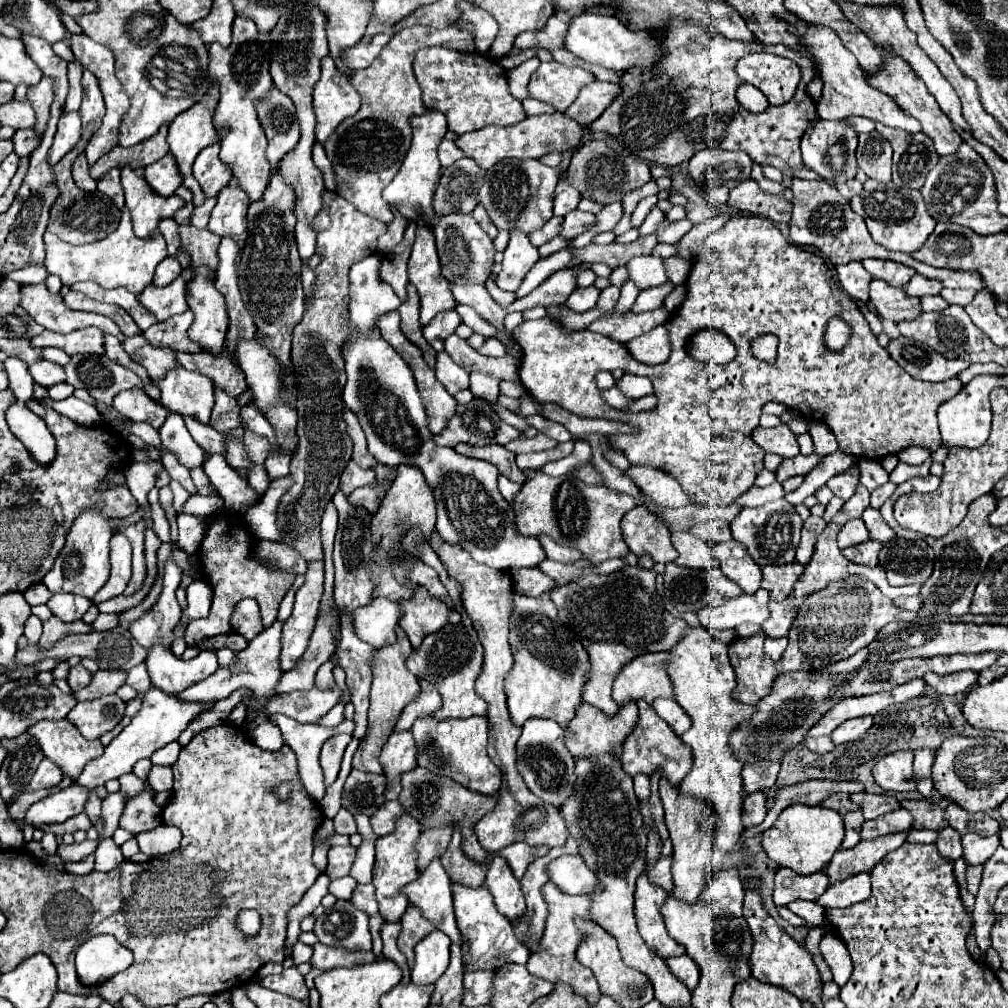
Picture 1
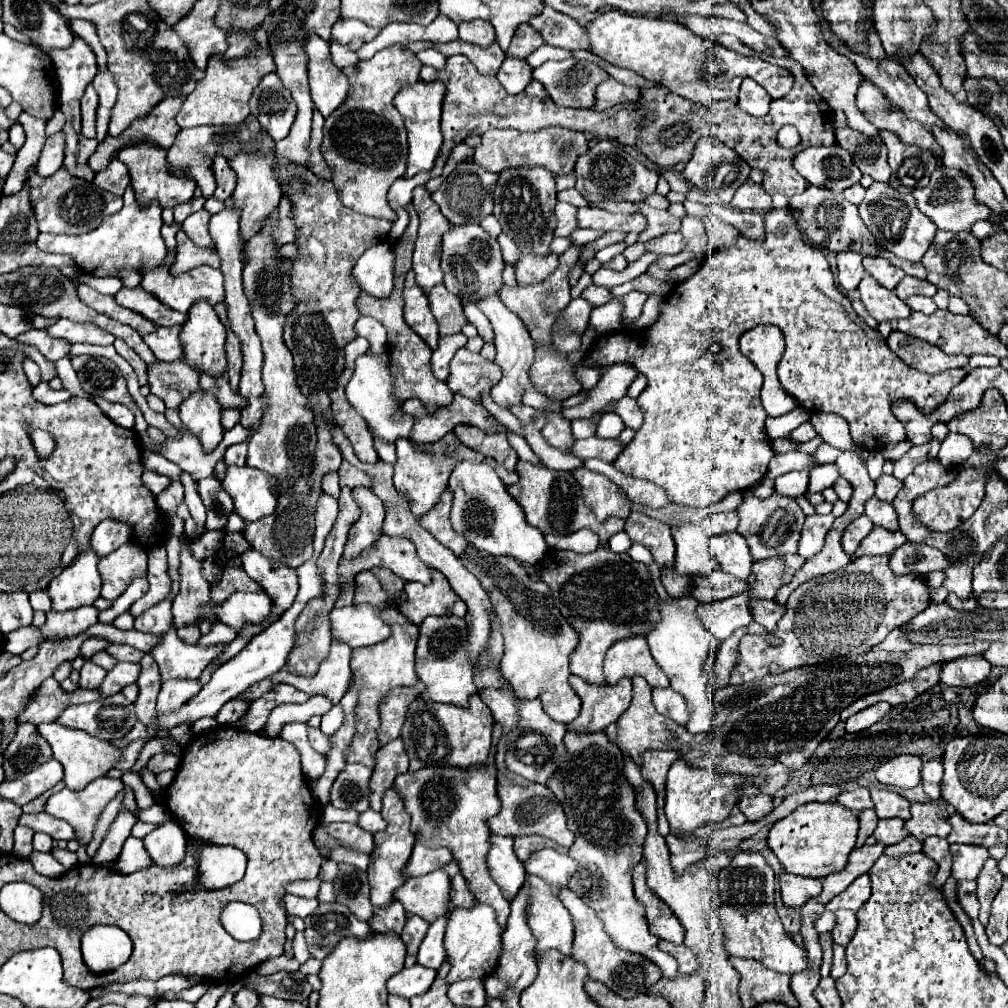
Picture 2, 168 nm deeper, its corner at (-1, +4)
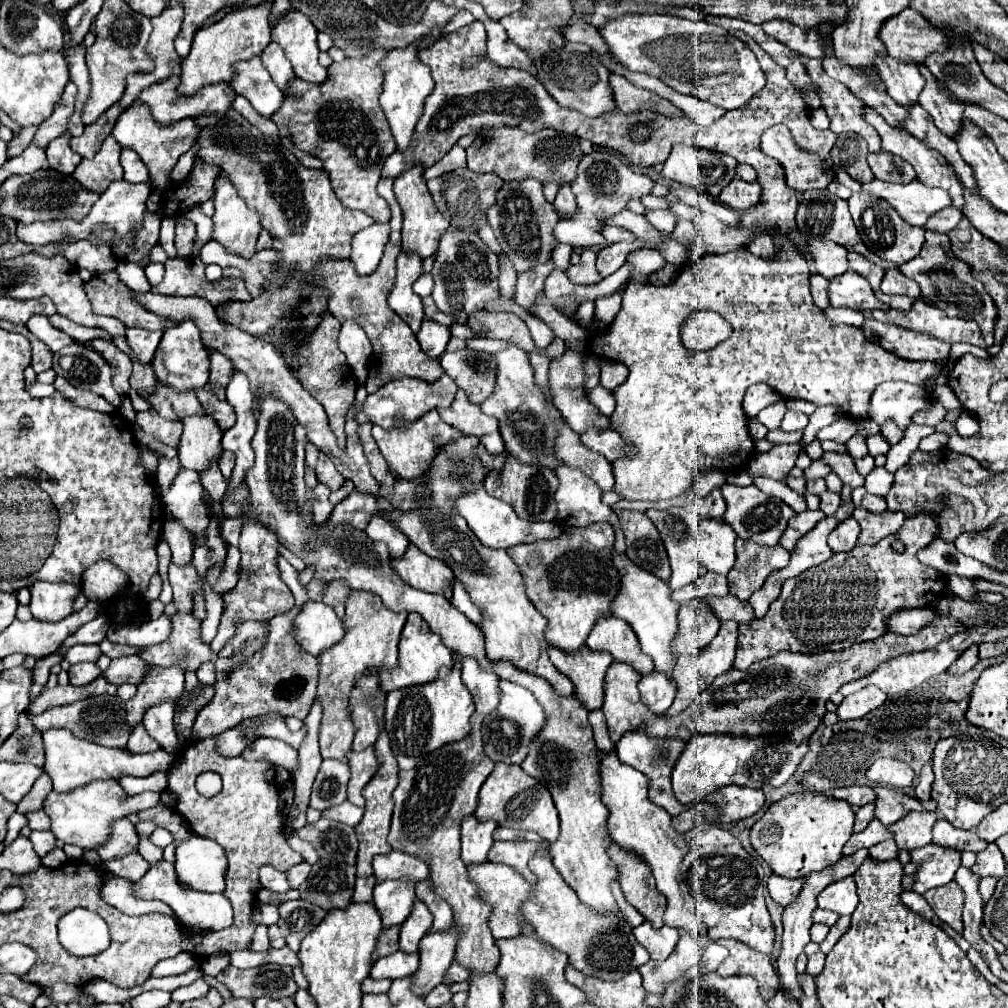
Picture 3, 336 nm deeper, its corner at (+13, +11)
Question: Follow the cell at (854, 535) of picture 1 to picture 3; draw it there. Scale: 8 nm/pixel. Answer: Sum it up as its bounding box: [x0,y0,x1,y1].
[828,518,858,552]

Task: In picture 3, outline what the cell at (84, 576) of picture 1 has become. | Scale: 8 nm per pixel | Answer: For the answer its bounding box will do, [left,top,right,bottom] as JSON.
[30,582,78,622]

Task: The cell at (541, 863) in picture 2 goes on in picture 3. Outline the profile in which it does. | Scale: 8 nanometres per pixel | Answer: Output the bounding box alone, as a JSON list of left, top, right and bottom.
[488,842,540,884]

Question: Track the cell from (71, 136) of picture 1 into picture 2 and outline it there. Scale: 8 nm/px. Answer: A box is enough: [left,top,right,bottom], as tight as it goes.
[38,131,66,177]

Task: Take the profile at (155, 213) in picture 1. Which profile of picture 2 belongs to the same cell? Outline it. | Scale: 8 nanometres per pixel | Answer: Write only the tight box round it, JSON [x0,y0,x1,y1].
[118,147,196,207]

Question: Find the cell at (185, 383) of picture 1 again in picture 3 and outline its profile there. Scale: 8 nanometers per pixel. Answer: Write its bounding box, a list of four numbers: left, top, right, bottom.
[178,416,222,472]

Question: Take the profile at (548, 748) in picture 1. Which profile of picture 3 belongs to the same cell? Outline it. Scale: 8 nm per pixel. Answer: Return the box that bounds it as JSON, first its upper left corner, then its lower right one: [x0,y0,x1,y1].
[482,680,544,764]

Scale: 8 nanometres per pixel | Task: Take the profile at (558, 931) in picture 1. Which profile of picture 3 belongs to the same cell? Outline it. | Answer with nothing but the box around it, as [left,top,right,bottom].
[466,862,532,940]

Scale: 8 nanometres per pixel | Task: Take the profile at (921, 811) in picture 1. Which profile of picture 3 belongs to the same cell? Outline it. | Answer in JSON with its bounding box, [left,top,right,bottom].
[890,812,938,852]

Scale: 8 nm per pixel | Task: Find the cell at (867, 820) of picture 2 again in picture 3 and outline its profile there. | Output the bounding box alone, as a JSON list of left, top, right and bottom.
[854,804,874,832]

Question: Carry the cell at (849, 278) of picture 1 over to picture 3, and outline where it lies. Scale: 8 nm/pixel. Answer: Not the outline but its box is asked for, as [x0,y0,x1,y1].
[808,240,848,280]

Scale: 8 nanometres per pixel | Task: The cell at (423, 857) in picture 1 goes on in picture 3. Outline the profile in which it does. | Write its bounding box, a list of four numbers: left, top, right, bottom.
[374,852,428,884]

